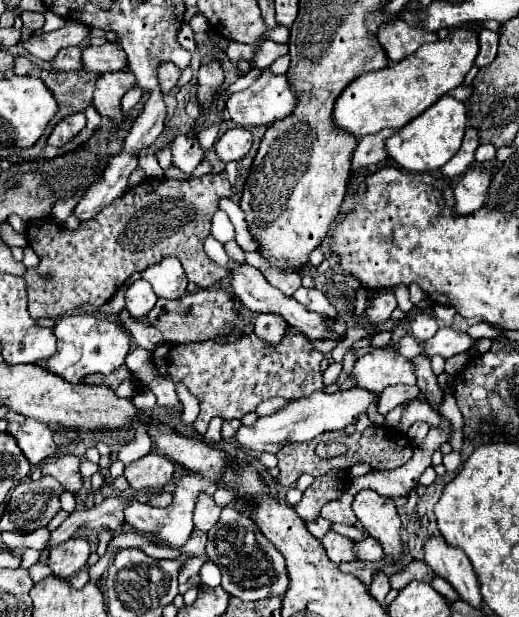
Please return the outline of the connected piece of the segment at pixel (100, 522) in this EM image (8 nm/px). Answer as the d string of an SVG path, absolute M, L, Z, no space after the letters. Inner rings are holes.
M106 498L100 506L92 506L86 510L72 512L54 532L50 538L50 546L56 546L68 538L72 538L74 530L80 526L86 528L110 528L116 530L124 522L124 500L122 498Z

